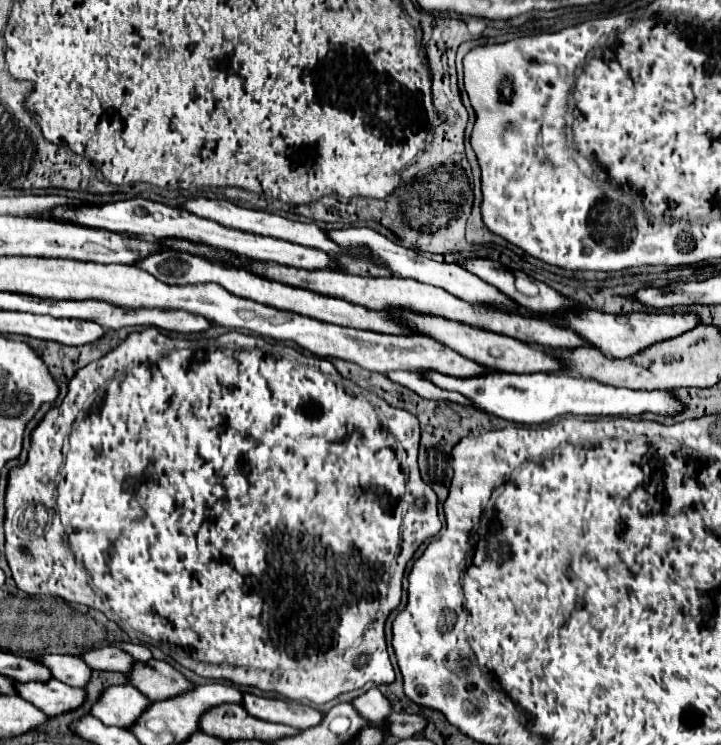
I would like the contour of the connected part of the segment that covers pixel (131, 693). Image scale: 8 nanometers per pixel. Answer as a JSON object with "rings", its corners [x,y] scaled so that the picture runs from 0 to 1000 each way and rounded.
{"rings":[[[154,919],[140,928],[126,949],[126,960],[146,973],[176,979],[187,970],[187,962],[204,952],[204,946],[209,946],[209,941],[182,919]]]}

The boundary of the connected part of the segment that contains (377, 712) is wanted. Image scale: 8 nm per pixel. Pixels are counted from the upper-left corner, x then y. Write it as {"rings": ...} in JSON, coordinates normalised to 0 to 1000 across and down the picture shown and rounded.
{"rings":[[[517,922],[509,930],[503,930],[495,938],[490,938],[487,946],[492,949],[492,954],[503,965],[509,965],[515,970],[528,970],[531,965],[540,962],[540,954],[542,954],[540,941],[528,933],[528,928],[523,922]]]}

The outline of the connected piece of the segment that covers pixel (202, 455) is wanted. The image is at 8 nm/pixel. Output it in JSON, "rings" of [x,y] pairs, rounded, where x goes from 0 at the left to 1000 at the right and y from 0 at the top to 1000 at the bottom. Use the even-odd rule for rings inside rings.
{"rings":[[[207,439],[207,442],[201,442],[201,444],[196,444],[196,447],[182,447],[182,450],[176,450],[176,455],[173,455],[173,458],[171,458],[171,460],[168,460],[168,463],[165,463],[165,466],[160,466],[160,468],[157,468],[157,471],[151,471],[151,474],[148,474],[148,477],[143,477],[143,479],[140,479],[140,482],[135,482],[135,485],[129,485],[129,487],[123,487],[123,490],[118,490],[118,493],[112,493],[112,495],[110,495],[110,498],[107,498],[107,501],[104,501],[104,506],[101,506],[101,509],[98,509],[98,511],[96,511],[96,525],[93,525],[93,530],[90,530],[90,536],[87,536],[87,541],[85,541],[85,544],[82,544],[82,546],[71,546],[71,549],[68,549],[68,552],[65,552],[65,557],[62,557],[62,560],[60,560],[60,562],[57,562],[57,570],[51,570],[51,573],[49,573],[49,576],[46,576],[46,579],[43,579],[43,600],[40,600],[40,611],[37,611],[37,619],[35,619],[35,621],[32,621],[32,624],[26,624],[26,627],[18,627],[18,630],[15,630],[15,632],[12,632],[12,646],[10,646],[10,662],[7,662],[7,748],[10,748],[10,756],[12,756],[12,761],[15,761],[15,769],[18,769],[18,777],[21,777],[21,785],[24,785],[24,791],[29,791],[29,793],[35,793],[35,796],[37,796],[37,799],[71,799],[71,801],[85,801],[85,804],[90,804],[90,807],[96,807],[96,809],[110,809],[110,812],[121,812],[121,815],[129,815],[129,817],[137,817],[137,820],[140,820],[140,823],[146,823],[146,826],[148,826],[148,828],[162,828],[162,831],[168,831],[168,834],[173,834],[173,836],[176,836],[176,839],[179,839],[179,844],[182,844],[182,847],[179,847],[179,850],[176,850],[176,852],[179,852],[179,855],[190,855],[190,858],[193,858],[193,860],[198,860],[198,863],[204,863],[204,866],[218,866],[218,868],[221,868],[221,871],[223,871],[223,874],[226,874],[226,877],[229,877],[229,879],[234,879],[234,882],[240,882],[240,885],[243,885],[243,887],[245,887],[245,890],[248,890],[248,893],[251,893],[251,895],[259,895],[259,898],[265,898],[265,901],[270,901],[270,903],[273,903],[273,906],[279,906],[279,909],[284,909],[284,911],[312,911],[312,914],[320,914],[320,917],[329,917],[329,919],[351,919],[351,922],[359,922],[359,925],[365,925],[365,928],[381,928],[381,930],[387,930],[387,933],[393,933],[393,936],[398,936],[398,938],[406,938],[406,941],[420,941],[420,938],[423,938],[423,941],[431,941],[431,944],[440,944],[440,946],[445,946],[445,944],[454,944],[454,941],[459,941],[459,938],[465,938],[465,936],[467,936],[467,933],[473,933],[473,930],[481,930],[481,928],[490,928],[490,925],[501,925],[501,922],[503,922],[503,919],[506,919],[506,917],[512,917],[512,914],[515,914],[515,917],[520,917],[520,919],[540,919],[540,917],[545,917],[545,911],[548,911],[548,903],[545,903],[545,893],[542,893],[542,887],[540,887],[540,877],[537,877],[537,860],[534,860],[534,834],[537,834],[537,828],[540,828],[540,823],[542,823],[542,820],[545,820],[545,817],[548,817],[548,815],[551,815],[551,812],[553,812],[553,809],[556,809],[556,777],[559,777],[559,772],[562,772],[562,761],[564,761],[564,756],[567,756],[567,750],[570,750],[570,748],[573,748],[573,742],[576,742],[576,740],[578,740],[578,734],[581,734],[581,732],[584,732],[584,729],[587,729],[587,726],[589,726],[589,723],[592,723],[592,721],[601,721],[601,718],[606,718],[606,715],[609,715],[609,710],[612,710],[612,699],[609,699],[609,691],[606,691],[606,664],[603,664],[603,659],[601,659],[601,656],[598,656],[598,654],[595,654],[595,651],[592,651],[592,648],[587,648],[587,643],[584,643],[584,638],[581,638],[581,627],[578,627],[578,603],[581,603],[581,565],[578,565],[578,562],[576,562],[576,560],[573,560],[573,557],[570,557],[570,554],[567,554],[567,552],[559,552],[559,549],[548,549],[548,546],[542,546],[542,544],[540,544],[540,541],[534,541],[534,538],[531,538],[531,536],[528,536],[528,533],[523,533],[523,536],[520,536],[520,530],[517,530],[517,528],[515,528],[515,525],[506,525],[506,522],[498,522],[498,517],[495,517],[495,514],[490,514],[490,511],[484,511],[484,509],[476,509],[476,503],[473,503],[473,501],[470,501],[470,498],[467,498],[467,495],[465,495],[465,490],[462,490],[462,487],[459,487],[459,485],[456,485],[456,482],[442,482],[442,479],[434,479],[434,477],[431,477],[431,479],[429,479],[429,477],[420,477],[420,474],[412,474],[412,471],[409,471],[409,468],[406,468],[406,474],[404,474],[404,477],[401,477],[401,474],[404,474],[404,471],[401,471],[401,468],[398,468],[398,466],[387,466],[387,463],[384,463],[384,460],[381,460],[381,463],[379,463],[379,460],[370,460],[370,458],[368,458],[368,455],[362,455],[362,452],[348,452],[348,450],[337,450],[337,447],[329,447],[329,444],[320,444],[320,447],[312,447],[312,450],[307,450],[307,452],[304,452],[304,455],[270,455],[270,458],[262,458],[262,455],[245,455],[245,452],[234,452],[234,450],[226,450],[226,447],[221,447],[221,444],[218,444],[218,442],[215,442],[215,439]],[[146,514],[148,514],[148,522],[143,522],[143,528],[132,528],[132,533],[126,533],[126,538],[121,538],[121,533],[123,533],[123,530],[126,530],[126,528],[129,528],[129,525],[135,525],[135,522],[137,522],[137,519],[143,519],[143,517],[146,517]],[[90,587],[96,587],[96,605],[93,605],[93,613],[90,613],[90,624],[87,624],[87,630],[85,630],[85,632],[82,632],[82,640],[85,640],[85,646],[82,646],[82,648],[79,648],[79,654],[76,654],[76,638],[79,638],[79,627],[82,627],[82,621],[85,621],[85,613],[87,613],[87,608],[85,608],[85,603],[87,603],[87,595],[90,595]],[[54,678],[60,678],[60,681],[62,681],[62,683],[65,683],[65,689],[68,689],[68,691],[71,691],[71,689],[74,689],[74,686],[76,686],[76,678],[79,678],[79,691],[82,691],[82,694],[76,694],[76,697],[82,697],[82,699],[68,699],[68,697],[65,697],[65,702],[62,702],[62,705],[60,705],[60,702],[54,702],[54,699],[40,699],[40,697],[37,697],[37,689],[43,689],[43,686],[37,686],[37,683],[49,683],[49,681],[54,681]]]}

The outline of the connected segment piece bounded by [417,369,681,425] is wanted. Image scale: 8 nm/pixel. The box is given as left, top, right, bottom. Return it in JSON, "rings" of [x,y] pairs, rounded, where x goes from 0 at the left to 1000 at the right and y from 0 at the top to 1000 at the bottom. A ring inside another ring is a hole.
{"rings":[[[589,495],[578,501],[617,525],[639,528],[662,549],[673,554],[684,554],[695,562],[725,568],[725,570],[761,568],[778,557],[889,557],[897,552],[914,554],[914,557],[936,557],[945,552],[945,541],[925,525],[881,525],[867,519],[847,519],[828,511],[792,506],[789,501],[717,503],[717,501],[684,498],[684,501],[670,501],[659,506],[645,506],[645,509],[614,503],[601,495]]]}

